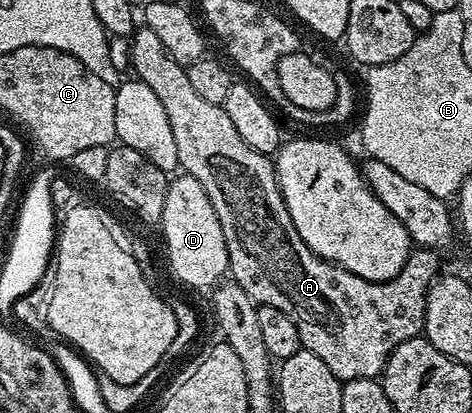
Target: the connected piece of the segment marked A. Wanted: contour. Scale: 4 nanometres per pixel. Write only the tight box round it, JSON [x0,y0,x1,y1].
[129,26,441,382]

